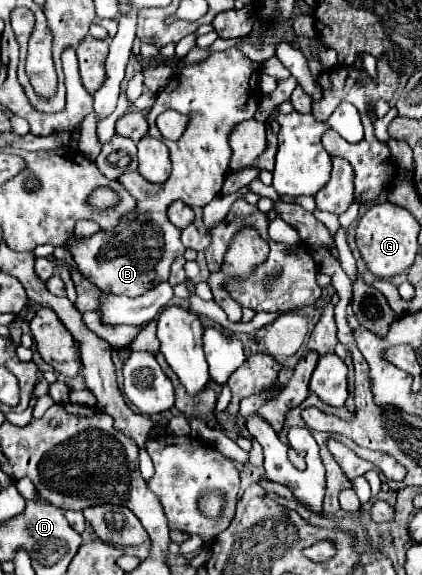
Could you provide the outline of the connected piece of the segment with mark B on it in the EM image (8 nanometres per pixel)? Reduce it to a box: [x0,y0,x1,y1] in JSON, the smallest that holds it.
[68,47,260,297]

